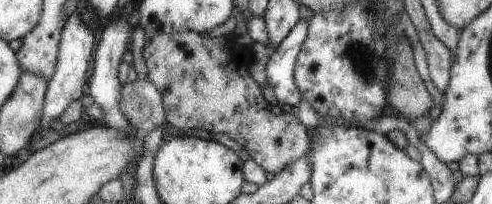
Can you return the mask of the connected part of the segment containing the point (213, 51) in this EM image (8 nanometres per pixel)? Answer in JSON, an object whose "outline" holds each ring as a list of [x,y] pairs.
{"outline":[[[193,31],[157,35],[147,35],[143,49],[143,58],[148,68],[149,79],[160,90],[166,108],[167,122],[181,131],[201,128],[211,133],[227,134],[247,150],[251,159],[261,165],[270,177],[282,171],[290,162],[302,157],[311,148],[311,136],[308,128],[299,121],[296,114],[275,116],[269,110],[267,100],[259,84],[249,74],[252,55],[243,43],[235,46],[238,40],[228,37],[203,37]]]}

